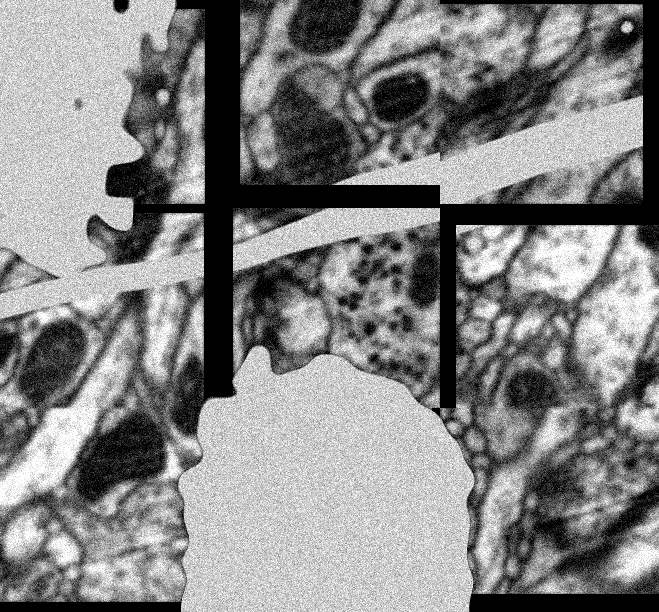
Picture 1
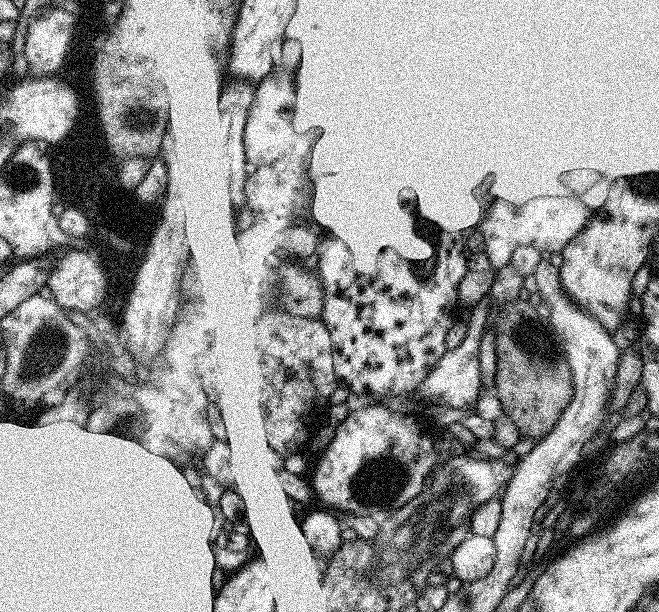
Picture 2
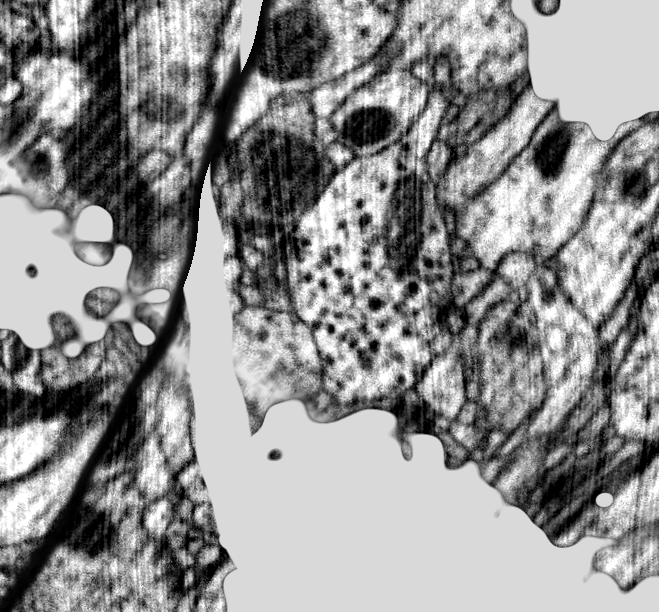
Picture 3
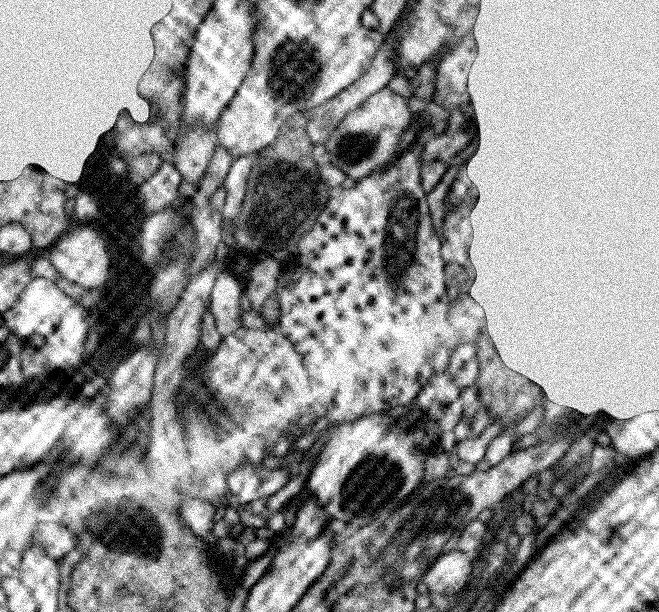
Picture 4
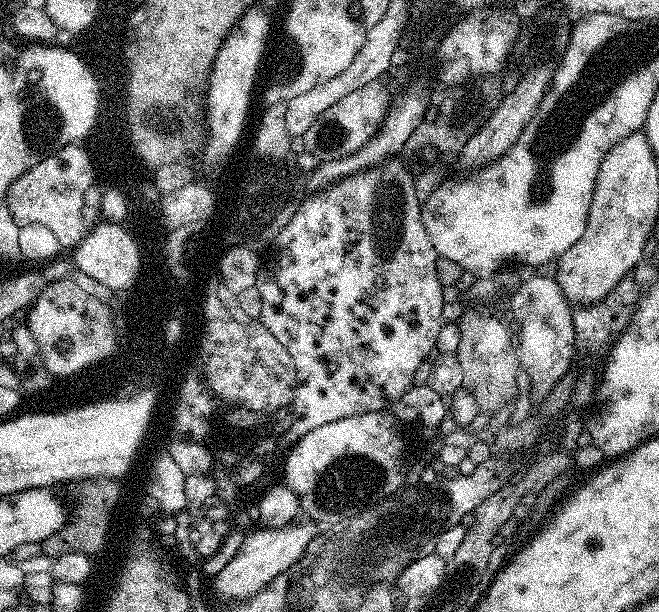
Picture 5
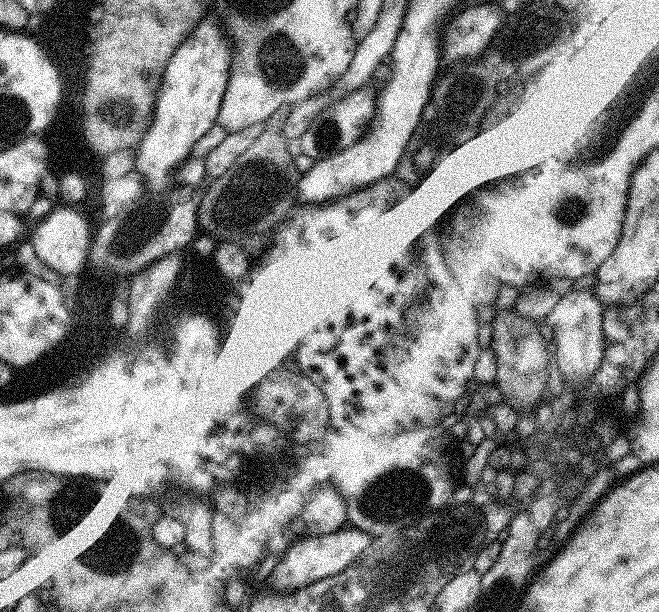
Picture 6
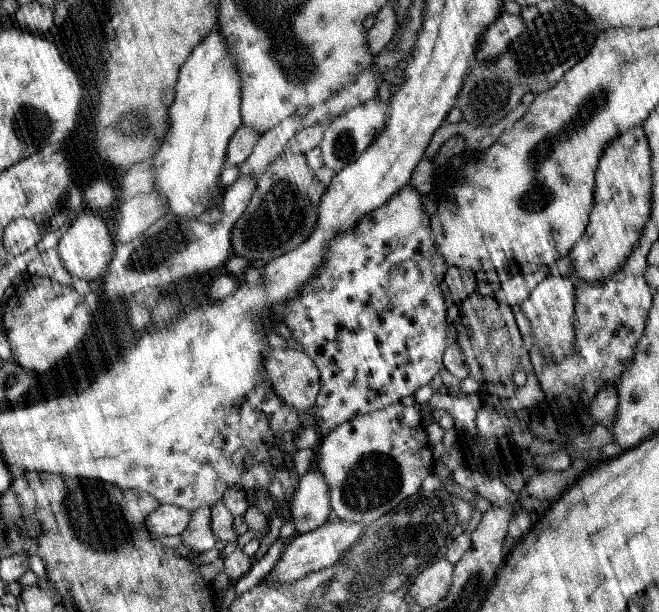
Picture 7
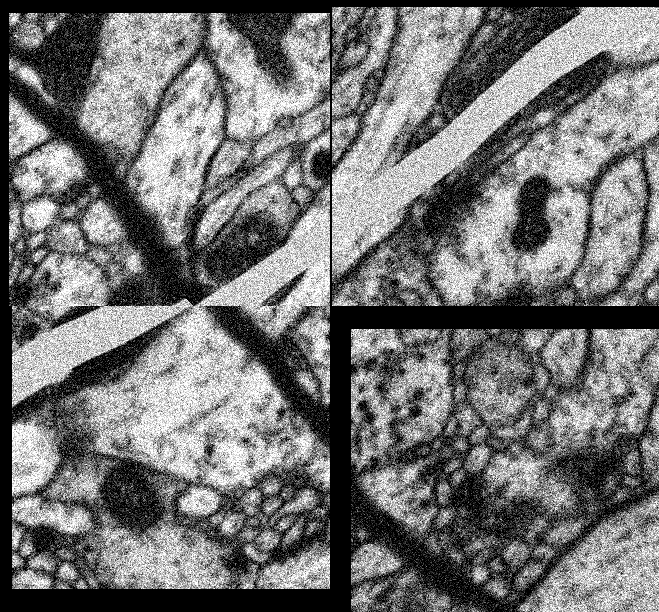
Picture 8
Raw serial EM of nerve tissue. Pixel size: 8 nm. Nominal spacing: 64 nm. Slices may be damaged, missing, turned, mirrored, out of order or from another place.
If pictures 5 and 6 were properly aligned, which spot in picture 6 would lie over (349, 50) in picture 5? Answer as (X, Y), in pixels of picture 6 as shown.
(348, 53)

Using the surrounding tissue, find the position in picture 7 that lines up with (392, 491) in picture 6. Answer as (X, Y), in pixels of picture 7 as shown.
(366, 480)

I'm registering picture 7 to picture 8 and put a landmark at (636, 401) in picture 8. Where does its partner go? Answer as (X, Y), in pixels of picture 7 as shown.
(616, 356)

